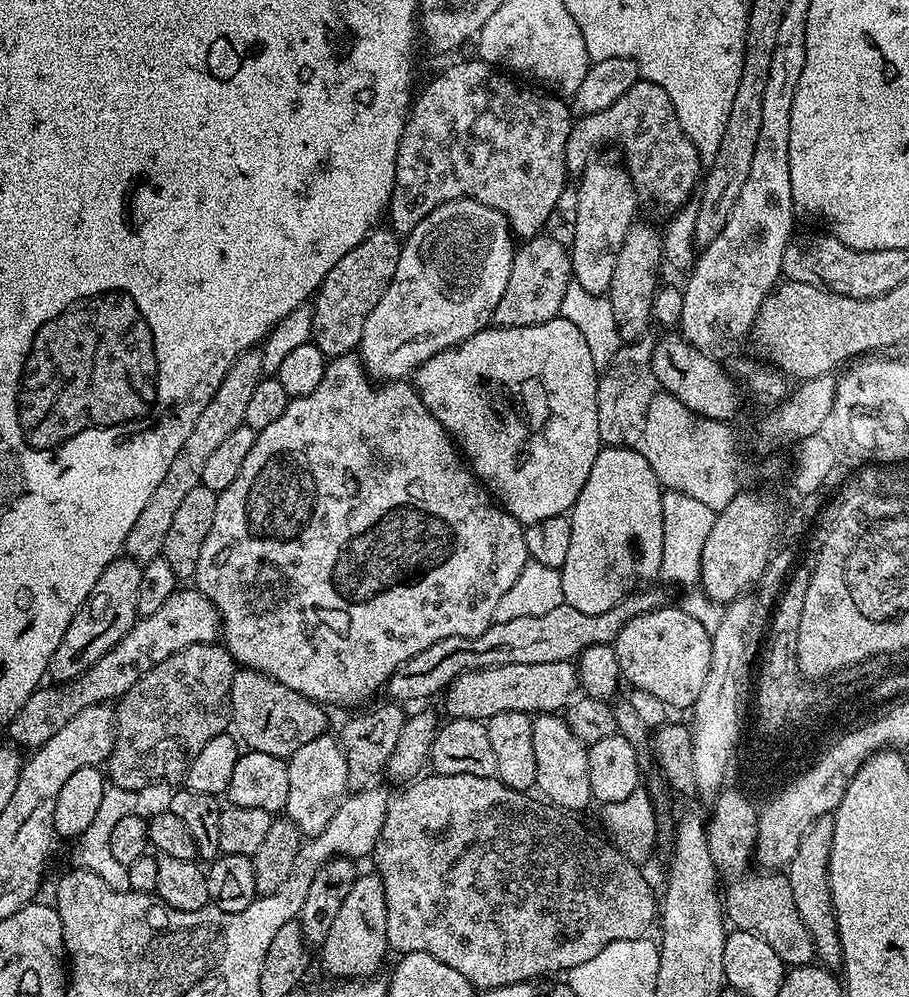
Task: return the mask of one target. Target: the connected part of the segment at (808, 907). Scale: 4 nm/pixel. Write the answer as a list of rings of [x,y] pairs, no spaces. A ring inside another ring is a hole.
[[[832,816],[818,818],[802,838],[798,846],[798,854],[794,854],[786,869],[790,890],[794,893],[794,904],[798,906],[798,914],[802,922],[806,922],[806,928],[810,930],[810,938],[816,947],[816,960],[829,970],[839,969],[842,964],[842,946],[838,938],[836,913],[832,911],[832,895],[828,881],[828,863],[833,838]]]

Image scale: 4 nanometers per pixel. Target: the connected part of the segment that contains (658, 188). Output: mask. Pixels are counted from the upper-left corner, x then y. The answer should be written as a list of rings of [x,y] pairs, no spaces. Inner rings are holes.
[[[641,78],[614,106],[606,106],[606,110],[598,110],[598,114],[579,117],[572,125],[570,138],[566,138],[569,173],[583,172],[593,157],[603,153],[600,151],[607,144],[617,144],[624,151],[622,164],[628,169],[637,197],[654,211],[675,214],[693,199],[702,180],[702,157],[682,130],[674,102],[670,102],[670,94],[666,94],[662,86]]]

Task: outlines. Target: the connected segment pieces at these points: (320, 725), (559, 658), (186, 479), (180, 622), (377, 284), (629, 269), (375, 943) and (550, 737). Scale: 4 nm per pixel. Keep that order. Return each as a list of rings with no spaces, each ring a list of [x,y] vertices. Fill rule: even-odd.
[[[237,667],[230,682],[231,727],[245,749],[287,758],[294,755],[306,742],[325,735],[329,731],[328,716],[321,705],[306,699],[302,694],[282,686],[252,668]]]
[[[656,587],[630,593],[622,598],[622,602],[610,606],[610,610],[602,610],[602,614],[582,614],[582,610],[574,610],[574,606],[563,603],[534,618],[510,618],[510,622],[493,622],[477,636],[442,638],[442,642],[434,642],[434,646],[426,646],[422,654],[414,654],[414,658],[402,662],[402,666],[398,666],[394,674],[390,674],[386,692],[396,702],[424,700],[427,696],[439,697],[457,676],[472,672],[475,668],[575,661],[586,646],[602,646],[615,642],[622,626],[626,626],[630,618],[638,618],[642,614],[653,612],[655,608],[665,607],[664,592]]]
[[[259,351],[244,352],[241,356],[237,356],[236,361],[230,366],[226,378],[222,378],[222,386],[218,386],[218,390],[212,401],[206,406],[206,410],[202,410],[190,438],[186,438],[186,442],[182,442],[182,450],[178,450],[178,454],[170,464],[170,470],[162,478],[161,485],[154,490],[149,501],[146,502],[145,509],[134,522],[134,529],[127,536],[125,544],[125,553],[131,559],[143,564],[163,553],[167,531],[170,530],[171,520],[174,519],[179,503],[186,498],[187,493],[194,486],[201,484],[203,467],[206,466],[210,454],[214,454],[214,449],[233,430],[238,430],[238,426],[244,423],[246,406],[250,402],[251,396],[254,395],[254,386],[258,386],[258,382],[264,375]]]
[[[177,587],[176,592],[170,594],[170,598],[166,598],[166,603],[161,608],[154,610],[154,614],[139,617],[136,625],[124,635],[122,642],[118,642],[114,646],[114,650],[106,650],[106,654],[102,654],[102,658],[98,658],[98,662],[94,662],[94,666],[90,666],[90,670],[83,672],[78,679],[53,683],[51,685],[53,688],[41,686],[34,694],[30,694],[30,698],[26,698],[26,706],[22,706],[22,710],[18,710],[18,714],[8,723],[6,735],[12,739],[9,741],[13,745],[19,746],[21,749],[40,748],[46,742],[50,742],[50,738],[54,738],[54,734],[58,734],[58,730],[62,730],[62,726],[66,726],[66,722],[70,722],[70,718],[74,718],[74,714],[86,710],[86,706],[119,701],[120,697],[126,695],[130,690],[130,686],[134,686],[134,682],[138,682],[138,678],[142,678],[142,674],[154,670],[154,666],[158,666],[158,662],[170,658],[170,654],[178,654],[178,650],[182,650],[186,646],[215,644],[221,632],[220,615],[210,602],[210,598],[197,592],[195,587]]]
[[[377,226],[369,232],[350,254],[345,254],[335,264],[334,270],[326,274],[326,278],[316,291],[311,301],[312,338],[311,343],[322,350],[326,358],[347,356],[355,353],[360,347],[362,326],[366,326],[366,318],[370,318],[370,310],[378,306],[378,298],[386,294],[386,286],[394,278],[394,270],[398,270],[401,237],[391,227]]]
[[[633,223],[626,234],[626,242],[622,242],[622,250],[618,250],[614,278],[610,278],[606,293],[607,303],[608,300],[612,303],[612,318],[616,322],[615,335],[624,342],[639,339],[649,331],[648,324],[653,323],[652,299],[658,287],[656,271],[662,268],[664,259],[664,237],[661,229],[640,223]]]
[[[375,874],[357,875],[354,886],[350,886],[350,894],[342,901],[342,907],[330,925],[330,934],[326,934],[324,943],[319,945],[320,964],[341,980],[363,980],[377,975],[384,955],[389,955],[386,938],[386,896],[380,877]]]
[[[540,714],[533,719],[534,732],[534,762],[538,765],[536,775],[536,788],[539,795],[553,808],[562,808],[569,814],[580,814],[587,804],[593,803],[590,790],[590,762],[588,761],[588,748],[574,733],[560,714]]]

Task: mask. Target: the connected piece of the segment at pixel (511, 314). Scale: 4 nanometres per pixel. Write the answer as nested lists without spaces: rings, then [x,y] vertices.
[[[548,235],[525,239],[517,247],[510,266],[510,282],[506,282],[506,294],[502,294],[502,302],[498,302],[492,312],[492,319],[499,327],[534,326],[560,316],[562,302],[574,284],[572,257],[565,241],[563,244]]]

